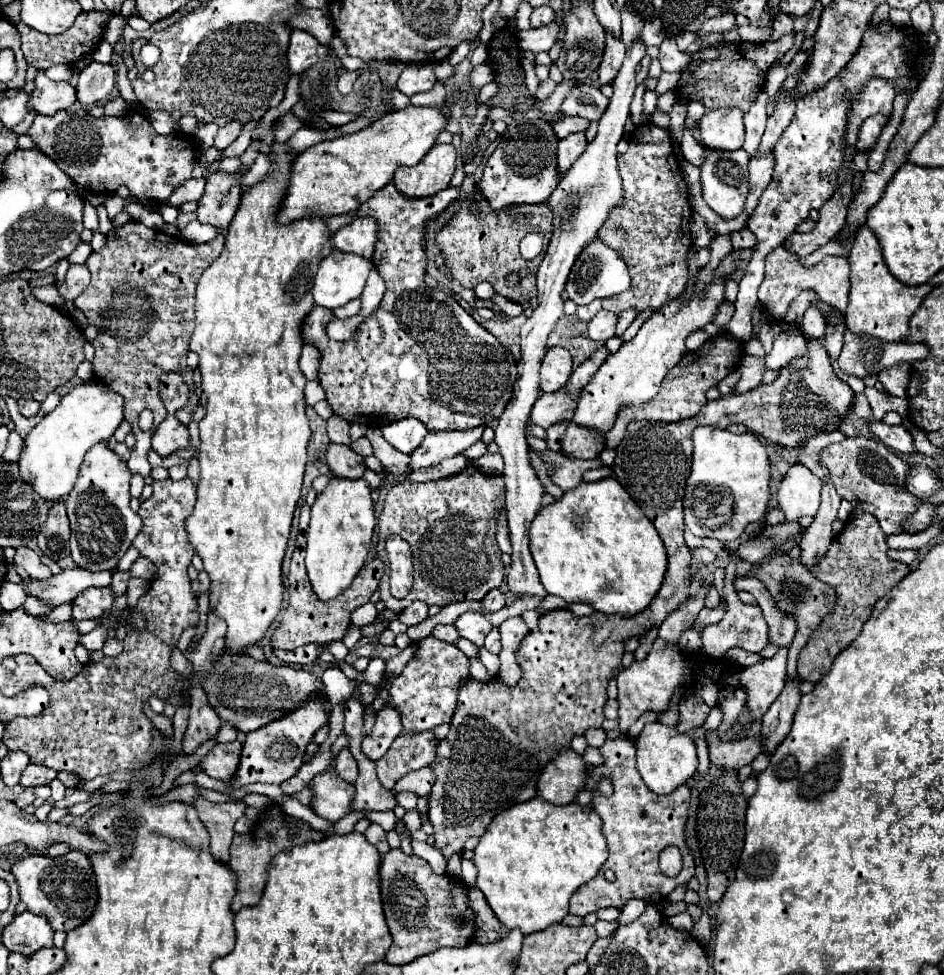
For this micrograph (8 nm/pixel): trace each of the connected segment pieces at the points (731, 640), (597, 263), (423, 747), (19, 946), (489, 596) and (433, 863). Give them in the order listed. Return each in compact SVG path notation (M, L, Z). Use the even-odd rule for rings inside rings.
M729 560L729 564L727 564L727 568L725 568L725 579L723 582L723 590L725 590L725 598L727 600L727 614L725 614L725 618L719 622L719 624L711 624L711 626L703 626L701 628L701 640L703 640L703 648L705 648L705 652L709 654L709 656L713 656L713 658L723 658L723 654L729 650L729 648L733 648L733 646L739 646L739 648L745 648L745 650L749 650L749 652L761 652L765 646L767 646L767 642L769 642L769 638L765 638L767 634L767 622L765 622L765 618L763 618L763 612L761 612L761 608L759 606L747 606L747 604L743 604L741 600L739 600L739 596L737 596L737 592L735 591L735 586L733 586L733 582L735 582L735 564L737 562L733 562L733 560Z
M599 236L593 238L583 252L577 256L577 262L571 268L569 280L567 280L567 294L575 304L589 304L595 298L609 298L613 294L625 292L631 286L631 278L629 278L629 270L625 260L621 258L621 254L617 250L613 250L611 246L607 246Z
M433 730L403 732L395 738L391 748L377 764L377 778L385 788L393 788L405 774L429 766L435 760L439 738Z
M23 912L17 914L9 926L5 926L3 944L11 952L33 954L39 948L53 946L53 928L47 918Z
M491 590L491 592L487 592L485 598L481 600L481 606L483 606L485 610L489 610L489 612L501 610L501 608L505 606L505 596L503 596L503 592L501 592L501 590Z
M413 839L411 840L411 845L414 854L429 862L429 865L436 874L442 875L446 872L447 861L439 850L426 842L418 842Z

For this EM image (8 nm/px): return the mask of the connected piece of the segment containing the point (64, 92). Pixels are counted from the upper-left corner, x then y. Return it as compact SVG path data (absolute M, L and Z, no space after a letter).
M41 70L35 76L33 98L29 108L39 114L55 114L59 110L69 110L77 102L77 90L71 82L51 82Z

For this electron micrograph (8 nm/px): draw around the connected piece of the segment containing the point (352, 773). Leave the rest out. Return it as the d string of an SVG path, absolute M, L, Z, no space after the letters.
M347 748L339 752L335 770L337 770L337 774L339 774L345 782L349 782L349 784L355 782L355 778L357 778L357 762L355 762L353 754L351 754Z

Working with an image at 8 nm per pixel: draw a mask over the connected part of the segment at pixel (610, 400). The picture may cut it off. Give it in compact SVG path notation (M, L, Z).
M725 256L723 262L717 266L717 278L705 292L705 296L699 296L699 290L695 288L693 298L687 304L681 304L679 298L665 304L661 310L657 310L637 332L637 336L629 342L625 342L615 354L609 354L609 358L599 366L595 376L589 380L589 384L583 388L579 404L573 414L573 422L577 426L587 426L593 432L597 432L603 440L605 434L611 430L613 422L617 420L617 414L623 406L641 406L649 402L657 390L665 374L683 358L687 352L685 338L711 322L715 316L717 306L723 302L723 288L725 278L735 270L733 256Z

